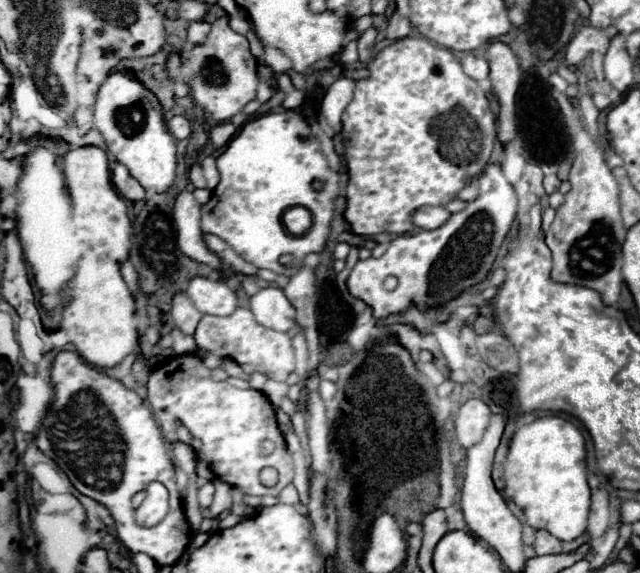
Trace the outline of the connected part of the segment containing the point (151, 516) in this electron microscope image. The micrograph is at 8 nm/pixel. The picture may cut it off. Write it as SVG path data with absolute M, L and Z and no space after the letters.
M154 481L152 485L146 487L146 493L148 493L146 499L136 509L136 523L152 527L158 525L168 513L168 489L164 489L164 485Z

